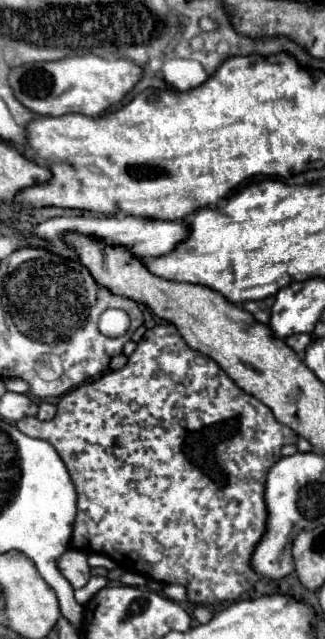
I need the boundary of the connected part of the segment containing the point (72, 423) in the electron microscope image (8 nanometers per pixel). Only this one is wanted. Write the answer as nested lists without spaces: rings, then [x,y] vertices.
[[[159,324],[159,326],[151,328],[151,330],[147,330],[147,332],[143,334],[143,338],[139,340],[135,352],[129,356],[129,362],[127,362],[121,370],[105,372],[105,374],[99,376],[97,380],[89,380],[89,382],[81,384],[79,388],[73,388],[71,392],[63,394],[63,396],[59,398],[59,402],[57,402],[57,414],[55,414],[53,420],[41,422],[41,420],[37,420],[37,418],[23,418],[23,420],[17,422],[17,428],[19,428],[21,432],[25,432],[27,436],[31,436],[31,438],[47,440],[47,442],[57,450],[57,454],[61,456],[61,460],[65,462],[65,466],[67,466],[67,470],[69,470],[69,476],[71,476],[71,480],[73,480],[73,484],[75,484],[75,490],[77,490],[77,518],[75,518],[73,540],[71,540],[73,548],[77,548],[77,550],[81,550],[81,552],[85,552],[85,554],[105,554],[105,556],[109,556],[109,558],[117,564],[117,568],[121,568],[121,570],[125,570],[125,572],[147,574],[149,578],[153,578],[153,580],[157,580],[157,582],[163,582],[163,584],[181,584],[181,586],[187,588],[187,600],[189,600],[191,604],[201,604],[201,606],[213,606],[213,604],[221,604],[221,602],[235,602],[235,600],[239,600],[241,594],[245,594],[247,590],[251,590],[251,588],[259,582],[259,574],[257,574],[257,572],[253,570],[253,566],[251,566],[251,556],[253,556],[257,544],[261,542],[261,538],[263,538],[263,534],[265,534],[265,530],[267,530],[267,504],[265,504],[265,480],[267,480],[267,472],[269,472],[269,468],[281,458],[281,446],[283,446],[283,444],[289,444],[289,442],[295,442],[295,440],[297,440],[297,434],[295,434],[293,430],[289,430],[287,426],[283,426],[281,422],[277,422],[275,416],[273,416],[273,412],[271,412],[263,402],[259,402],[255,396],[243,392],[243,390],[225,374],[225,370],[223,370],[215,360],[211,360],[211,358],[205,356],[205,354],[199,354],[197,350],[191,350],[191,348],[185,344],[185,340],[181,338],[181,334],[177,332],[177,328],[175,328],[173,324]]]

